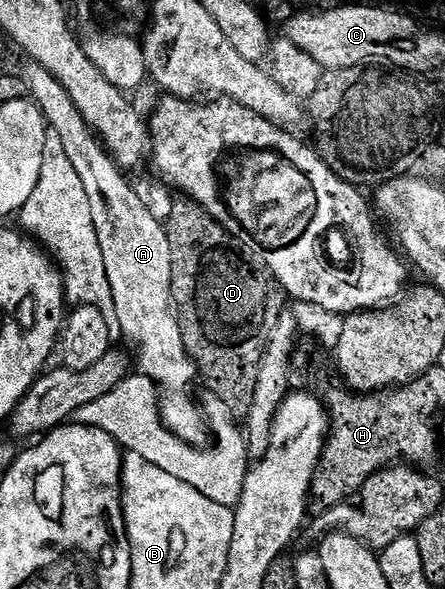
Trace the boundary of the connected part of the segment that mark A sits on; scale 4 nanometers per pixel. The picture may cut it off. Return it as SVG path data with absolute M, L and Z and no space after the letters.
M30 65L24 72L28 95L38 104L42 114L46 116L49 130L64 141L64 151L68 153L80 181L84 181L84 193L88 197L88 205L92 208L92 225L96 225L96 237L100 240L100 253L104 253L104 270L108 272L108 285L112 285L112 301L116 305L116 317L120 320L120 335L132 346L138 347L136 367L141 374L146 375L158 384L163 392L182 391L193 379L199 378L198 368L190 360L186 352L184 337L180 333L178 316L170 298L170 282L172 281L172 249L168 245L168 237L163 220L157 219L146 208L146 203L134 192L121 167L115 163L109 151L102 146L102 140L80 117L80 109L72 105L72 97L68 97L68 89L48 73L48 69Z

